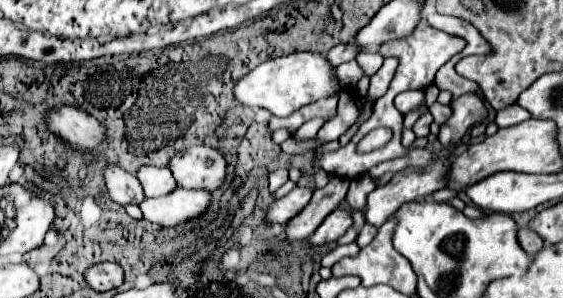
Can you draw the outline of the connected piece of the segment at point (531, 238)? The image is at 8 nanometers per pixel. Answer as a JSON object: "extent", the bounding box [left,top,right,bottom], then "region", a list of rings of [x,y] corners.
{"extent":[518,229,544,255],"region":[[[518,229],[518,243],[528,255],[536,255],[544,247],[544,241],[530,229]]]}

